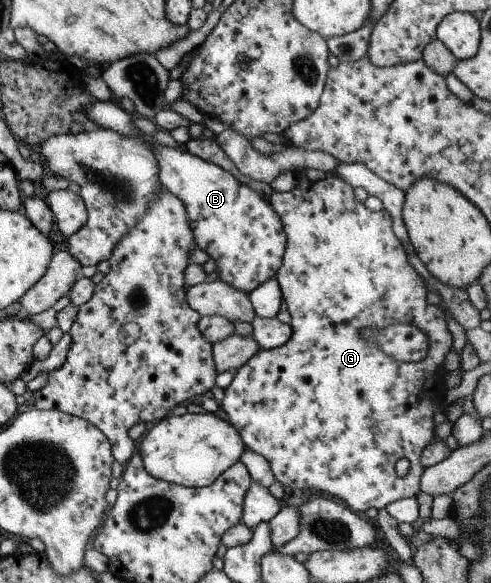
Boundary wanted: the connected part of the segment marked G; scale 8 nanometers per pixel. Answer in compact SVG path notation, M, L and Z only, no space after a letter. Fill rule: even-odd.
M303 168L300 172L303 172L303 176L301 176L301 180L298 181L294 191L283 193L273 191L269 200L271 208L281 218L283 230L285 230L285 254L283 254L283 262L281 262L279 270L277 270L276 279L281 293L283 293L283 299L287 302L292 336L283 347L261 349L253 358L249 358L245 365L235 372L231 384L223 389L224 398L219 405L223 407L225 414L227 414L229 424L235 426L237 432L241 434L241 440L243 440L246 448L263 456L269 462L274 478L281 483L285 490L316 490L317 494L335 498L353 513L363 515L369 508L385 508L387 504L396 500L416 497L421 491L419 480L421 480L423 470L425 470L423 464L421 464L421 452L423 452L423 448L433 442L433 436L435 436L436 426L433 414L436 411L443 410L439 406L439 402L435 401L444 395L444 389L441 387L442 375L447 371L443 367L443 362L445 362L447 352L451 352L453 338L449 328L447 328L447 320L445 320L443 310L427 302L428 292L425 284L423 284L425 275L421 268L409 264L406 250L393 232L393 220L391 220L389 212L384 210L371 212L371 210L365 208L363 202L359 202L355 198L353 186L343 182L338 175L333 176L333 174L311 168ZM397 322L413 324L427 334L428 356L426 358L415 363L397 362L397 360L389 358L379 346L375 346L373 340L367 340L367 338L361 336L363 328L385 328L385 326L391 326L391 324L397 324ZM401 458L407 458L410 462L409 474L403 479L395 474L395 464Z

